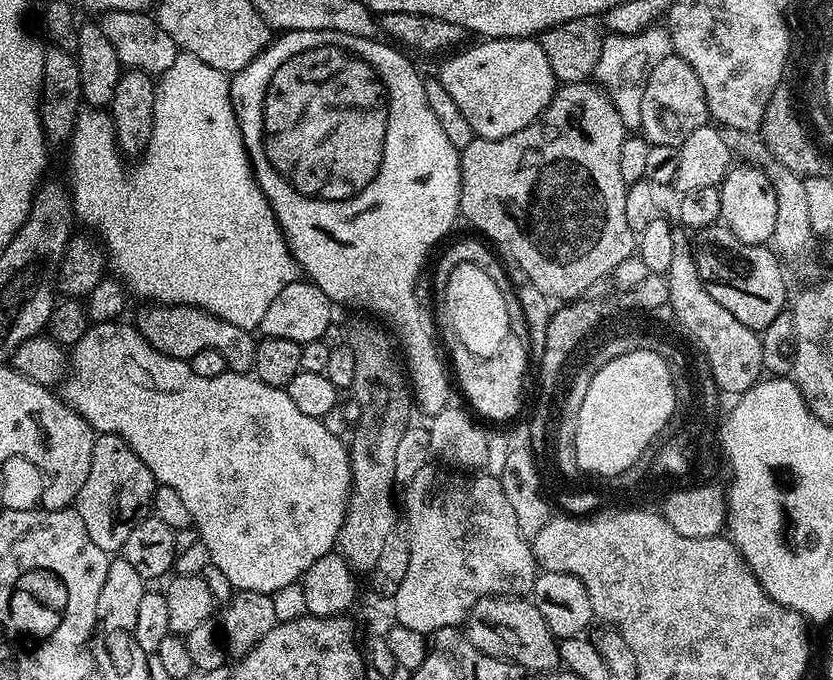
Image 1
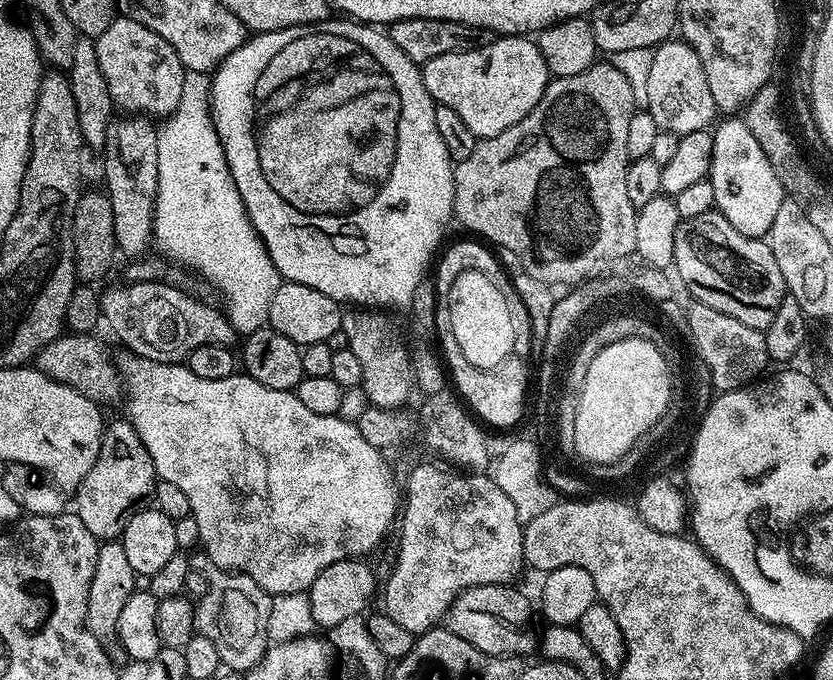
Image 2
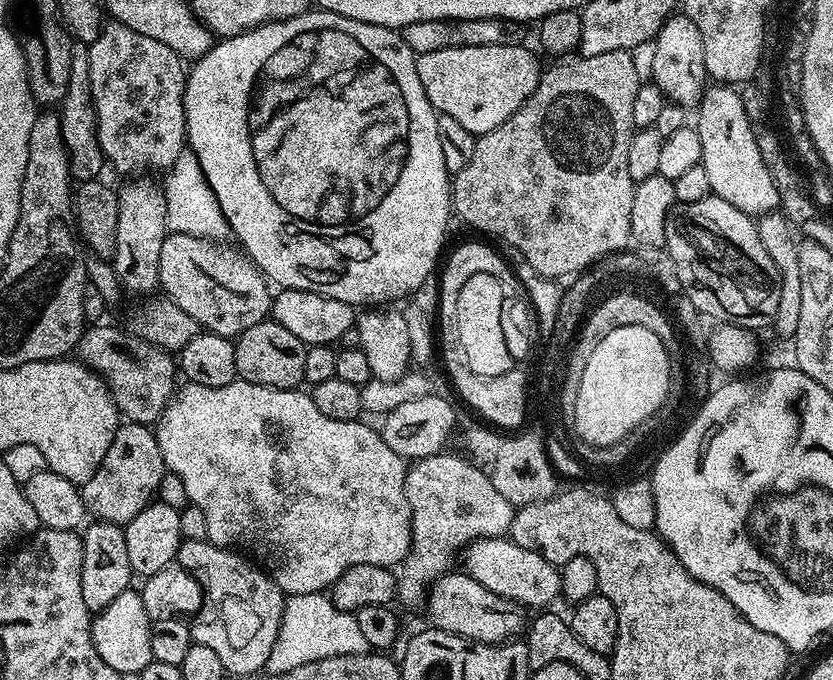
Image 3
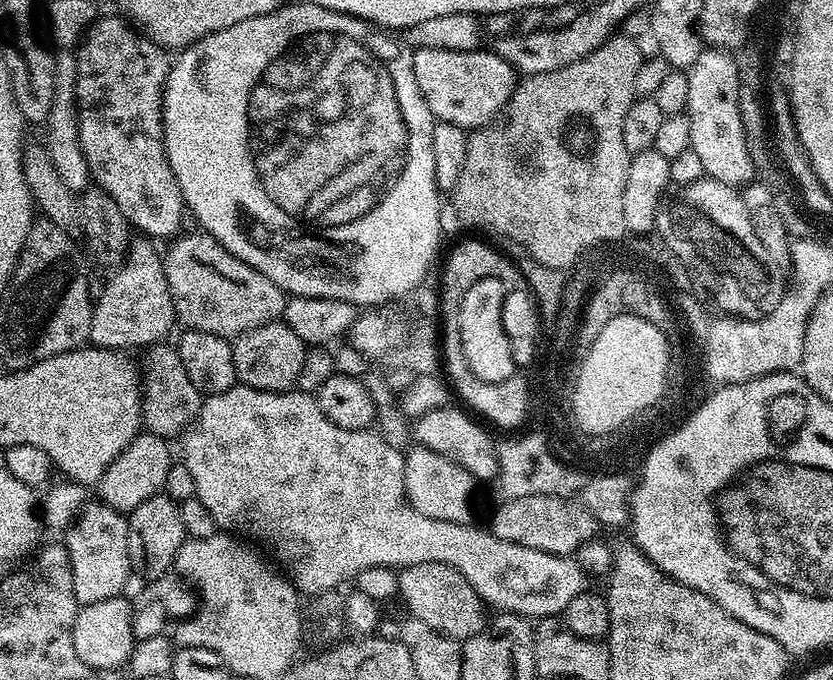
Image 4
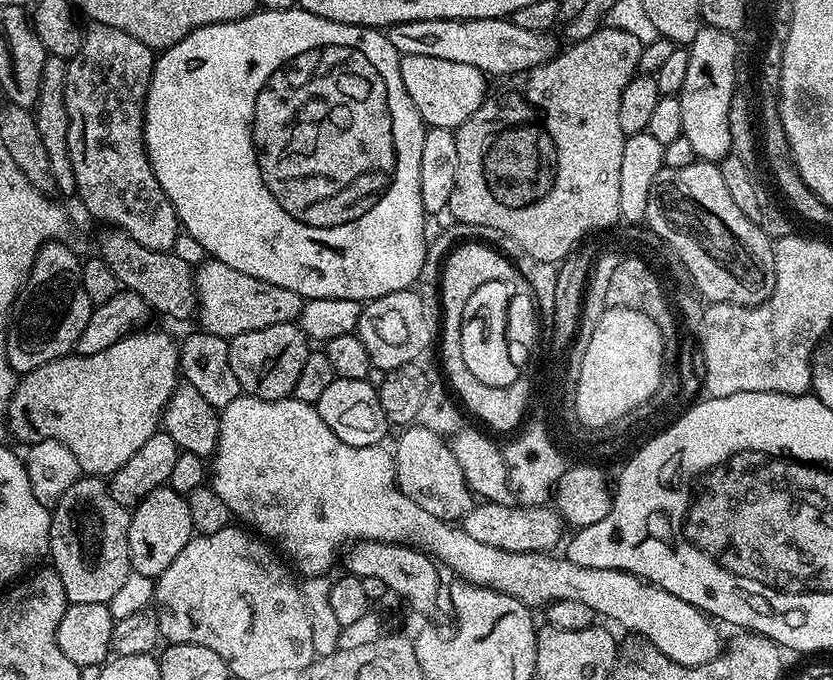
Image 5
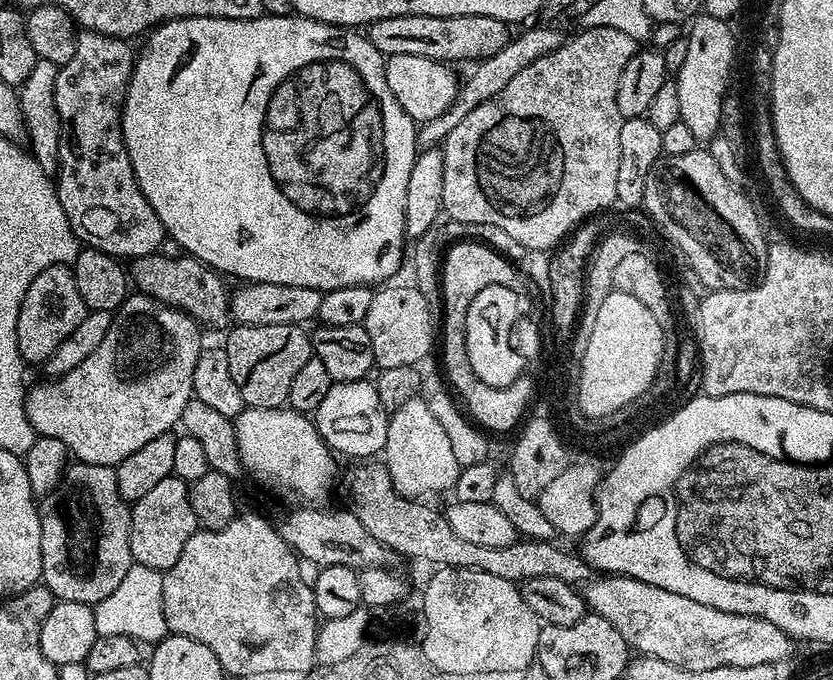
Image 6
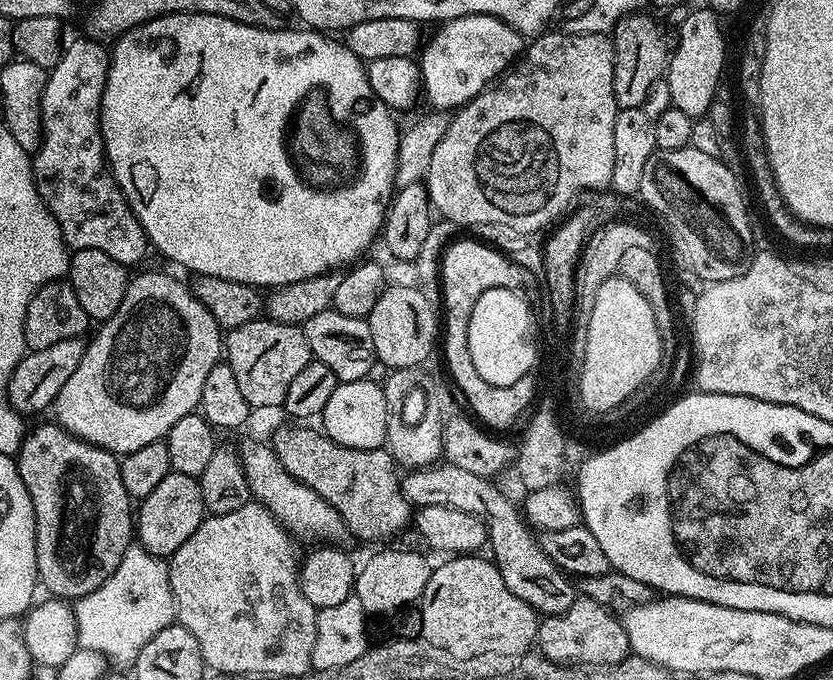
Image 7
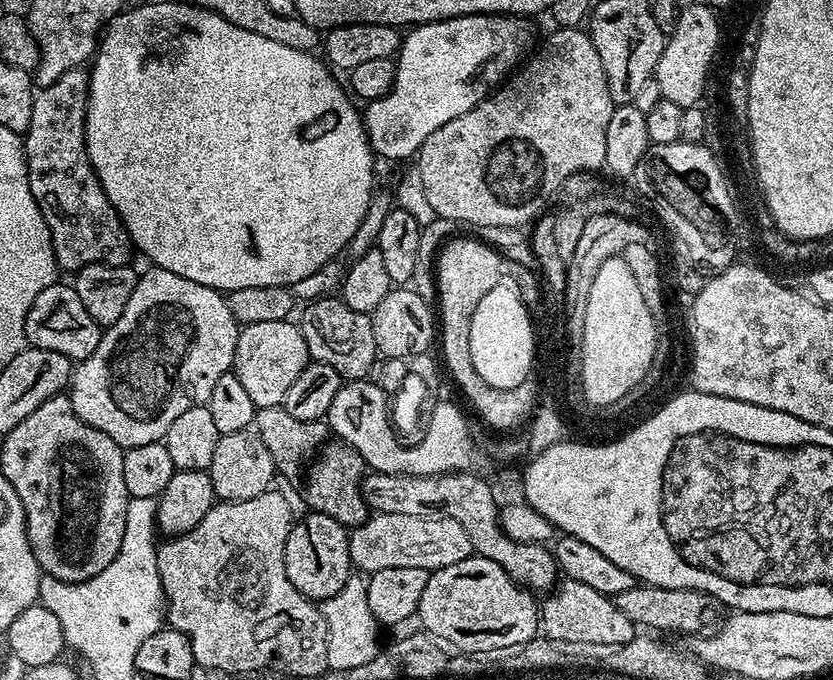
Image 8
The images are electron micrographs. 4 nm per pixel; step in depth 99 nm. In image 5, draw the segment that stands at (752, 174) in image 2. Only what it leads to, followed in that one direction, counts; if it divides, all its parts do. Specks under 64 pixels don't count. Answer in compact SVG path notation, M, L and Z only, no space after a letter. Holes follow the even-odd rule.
M702 26L687 45L689 61L686 80L682 83L679 98L682 102L682 130L694 146L697 157L709 162L720 162L732 152L730 136L731 96L738 88L736 82L736 39L726 30Z

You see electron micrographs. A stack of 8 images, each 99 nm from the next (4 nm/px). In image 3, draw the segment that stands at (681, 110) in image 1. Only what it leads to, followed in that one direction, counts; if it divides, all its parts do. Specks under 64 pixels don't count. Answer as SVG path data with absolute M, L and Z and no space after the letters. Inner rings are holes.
M683 14L668 17L654 39L654 70L652 80L671 103L692 110L703 98L710 77L706 70L706 54L698 26Z

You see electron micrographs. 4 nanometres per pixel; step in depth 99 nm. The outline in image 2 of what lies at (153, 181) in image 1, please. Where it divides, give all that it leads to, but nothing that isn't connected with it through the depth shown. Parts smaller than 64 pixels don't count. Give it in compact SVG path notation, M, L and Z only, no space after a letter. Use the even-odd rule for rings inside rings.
M188 72L185 75L182 98L175 112L158 128L158 190L152 234L155 247L157 244L170 259L193 268L206 283L213 284L220 291L228 320L237 333L247 334L267 325L270 298L274 298L274 290L278 290L282 277L274 262L270 262L270 254L254 230L234 178L228 172L224 147L212 124L210 80L203 72Z

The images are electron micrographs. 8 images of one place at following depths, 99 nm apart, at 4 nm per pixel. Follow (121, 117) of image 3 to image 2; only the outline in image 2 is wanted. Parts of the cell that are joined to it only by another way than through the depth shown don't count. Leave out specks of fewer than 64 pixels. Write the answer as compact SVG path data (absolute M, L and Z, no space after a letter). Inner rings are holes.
M117 15L102 30L100 36L95 37L98 64L102 66L102 78L106 78L106 86L110 90L110 98L121 113L135 114L140 118L167 118L175 112L178 102L182 98L182 86L186 69L183 62L174 54L174 46L166 42L166 38L158 38L154 30L142 26L142 22L134 22L128 15Z

